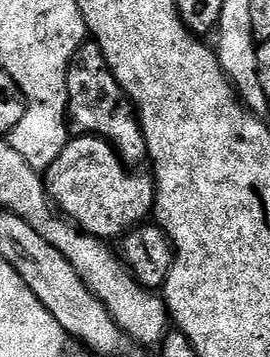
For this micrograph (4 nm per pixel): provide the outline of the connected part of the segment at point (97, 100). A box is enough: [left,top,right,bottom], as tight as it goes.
[66,41,147,169]

